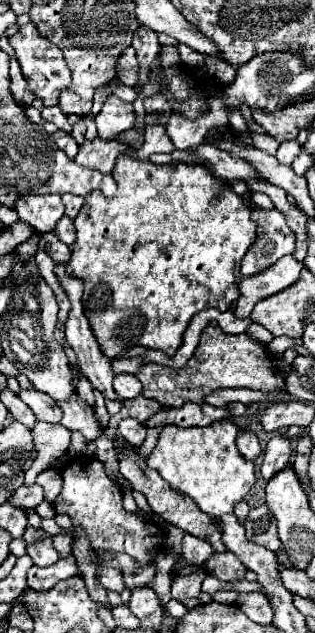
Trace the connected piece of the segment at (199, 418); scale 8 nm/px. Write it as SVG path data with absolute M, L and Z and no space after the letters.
M187 403L181 409L163 409L159 411L153 419L149 419L149 423L145 425L149 427L157 427L163 429L167 423L175 423L179 427L205 427L211 425L213 421L225 419L227 417L227 409L221 407L213 407L207 403L195 405L195 403Z

